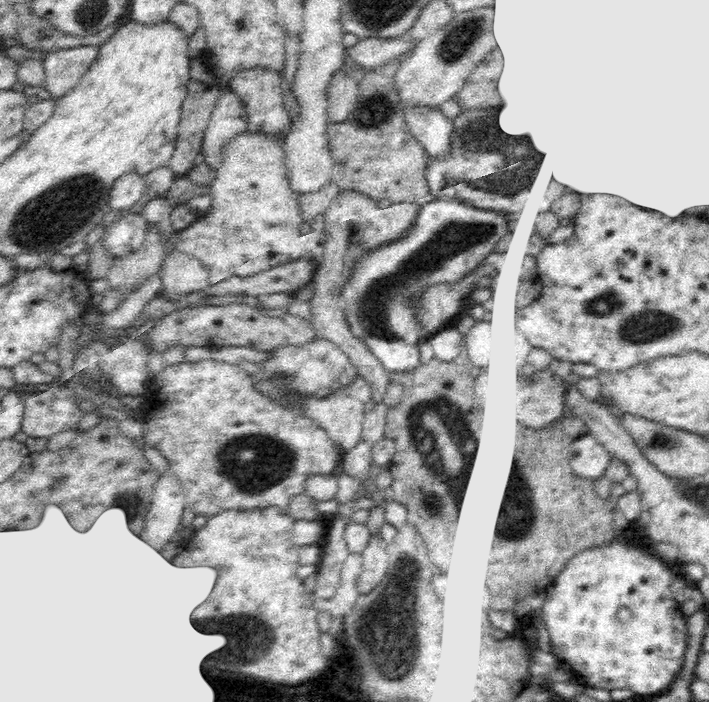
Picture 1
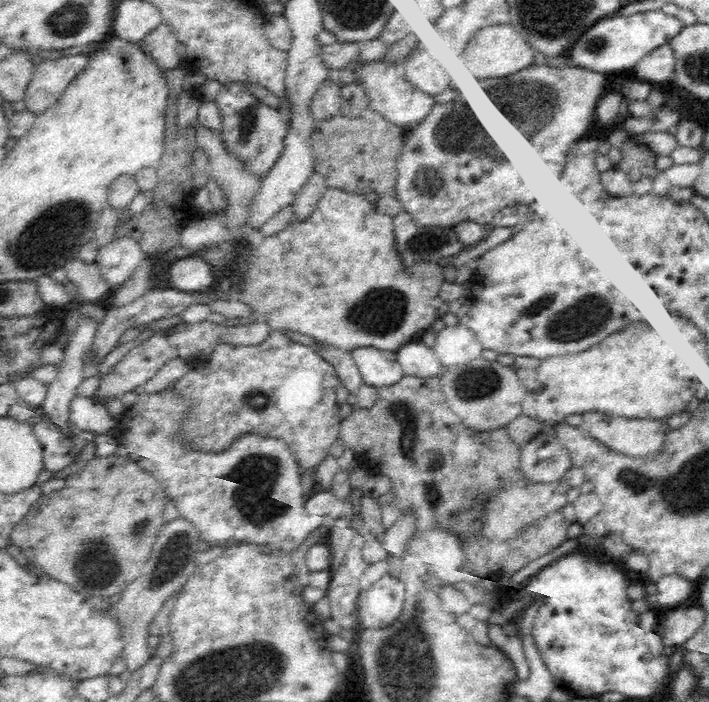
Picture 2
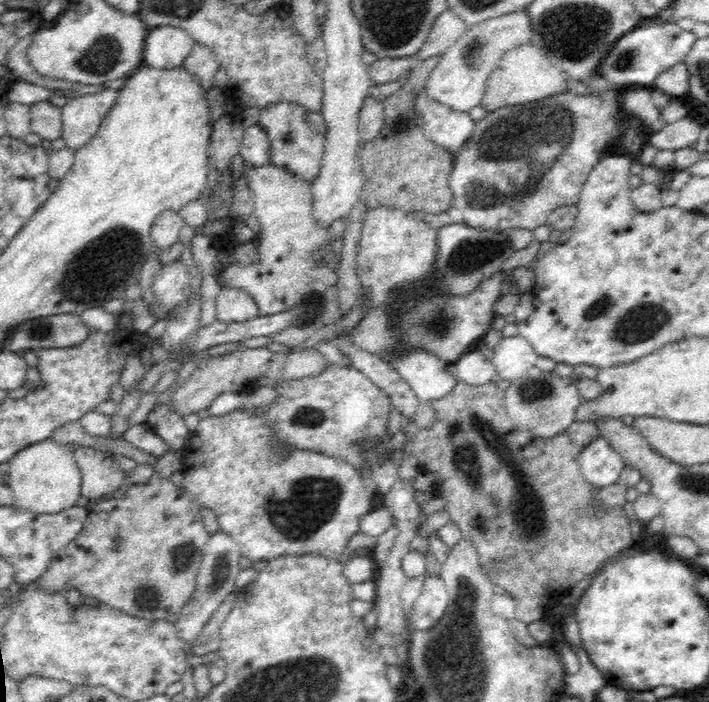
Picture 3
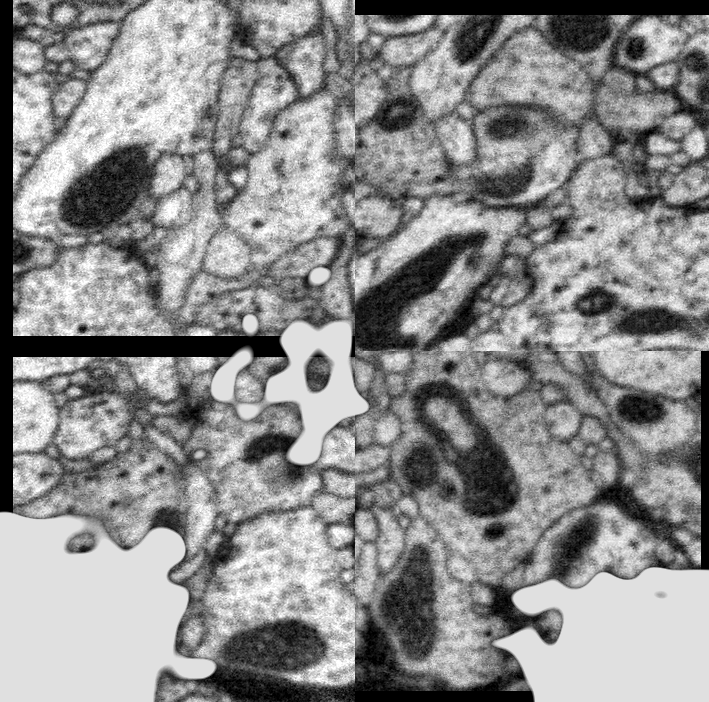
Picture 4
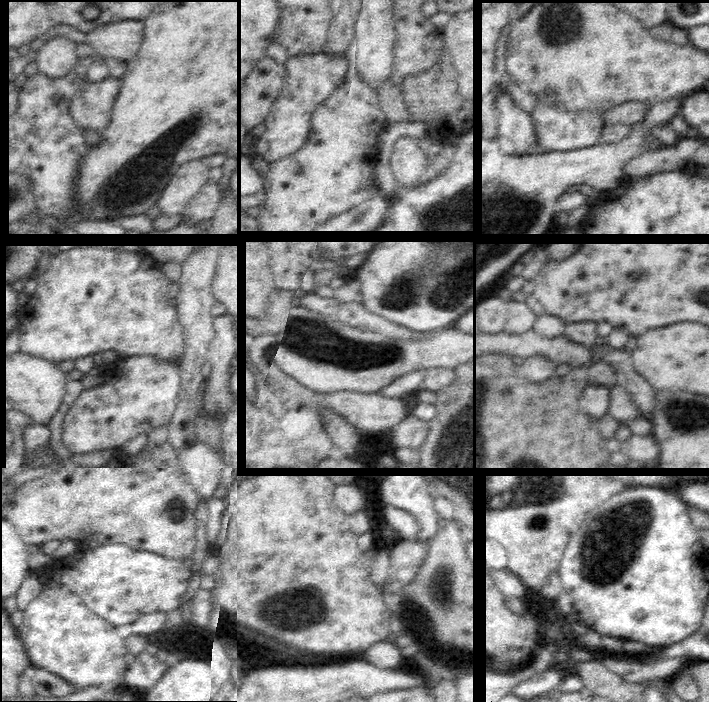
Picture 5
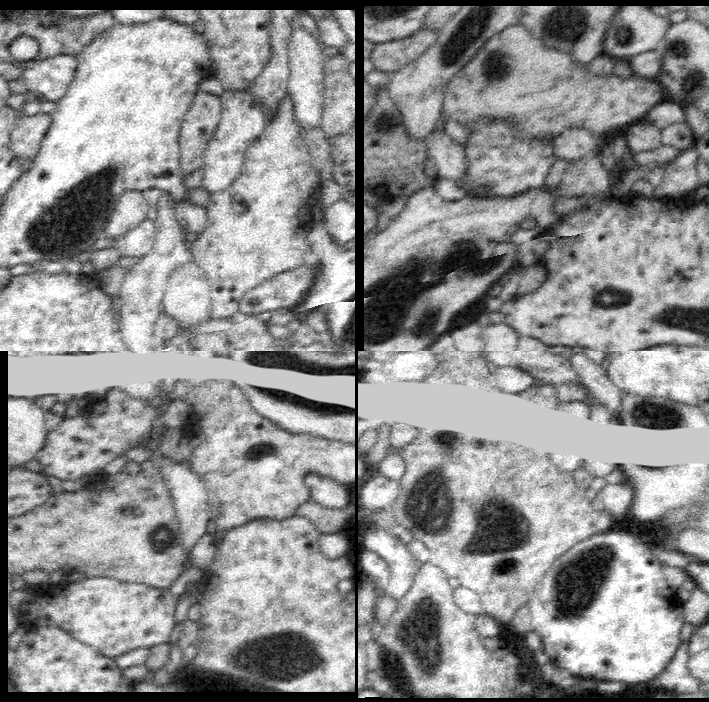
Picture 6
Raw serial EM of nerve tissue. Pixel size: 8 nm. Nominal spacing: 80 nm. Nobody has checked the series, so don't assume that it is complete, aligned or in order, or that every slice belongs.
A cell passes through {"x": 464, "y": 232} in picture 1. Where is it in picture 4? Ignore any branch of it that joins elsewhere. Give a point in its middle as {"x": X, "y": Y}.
{"x": 390, "y": 302}

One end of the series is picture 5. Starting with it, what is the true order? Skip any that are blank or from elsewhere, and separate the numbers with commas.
5, 6, 4, 1, 3, 2

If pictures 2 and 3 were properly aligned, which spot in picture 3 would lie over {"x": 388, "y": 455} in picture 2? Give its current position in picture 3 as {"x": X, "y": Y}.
{"x": 449, "y": 468}

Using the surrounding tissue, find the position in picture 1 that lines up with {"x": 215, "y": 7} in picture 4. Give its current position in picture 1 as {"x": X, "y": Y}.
{"x": 182, "y": 33}

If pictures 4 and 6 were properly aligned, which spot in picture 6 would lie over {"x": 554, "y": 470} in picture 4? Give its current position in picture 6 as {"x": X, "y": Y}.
{"x": 563, "y": 507}

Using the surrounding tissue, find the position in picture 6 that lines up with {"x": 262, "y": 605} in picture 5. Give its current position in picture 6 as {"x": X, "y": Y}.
{"x": 248, "y": 652}

